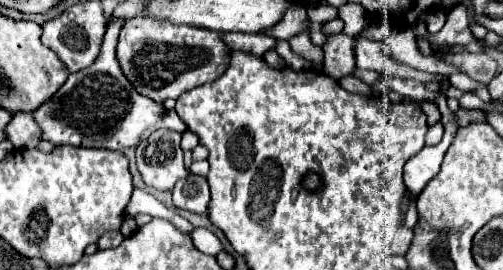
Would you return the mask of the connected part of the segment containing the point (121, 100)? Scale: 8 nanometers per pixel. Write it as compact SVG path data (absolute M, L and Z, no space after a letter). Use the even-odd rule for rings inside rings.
M124 18L110 20L98 60L92 66L70 74L60 92L56 92L56 96L52 96L34 112L44 140L56 146L68 144L122 152L124 148L138 146L160 128L176 130L180 134L188 130L174 110L166 110L164 104L148 100L148 96L140 96L120 72L120 62L116 60L116 36L120 34L124 22Z

